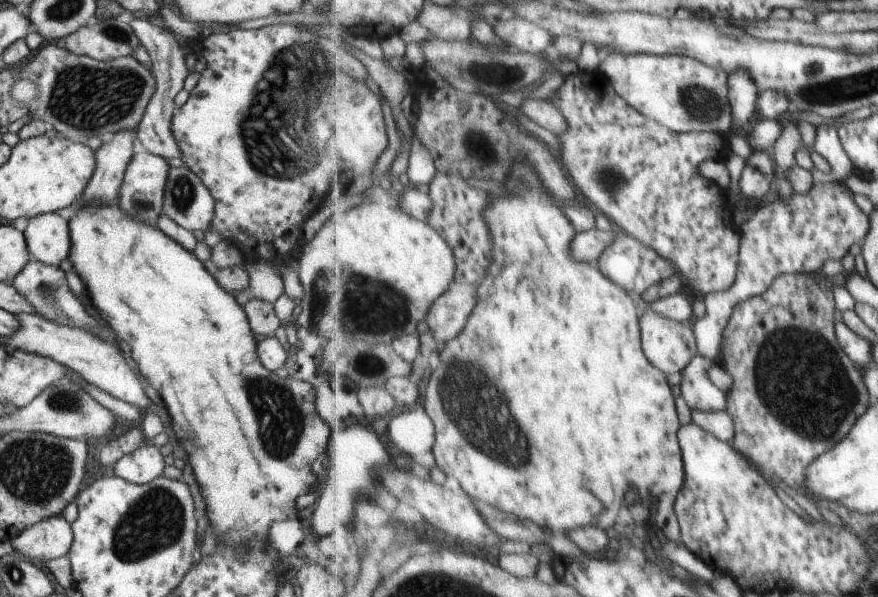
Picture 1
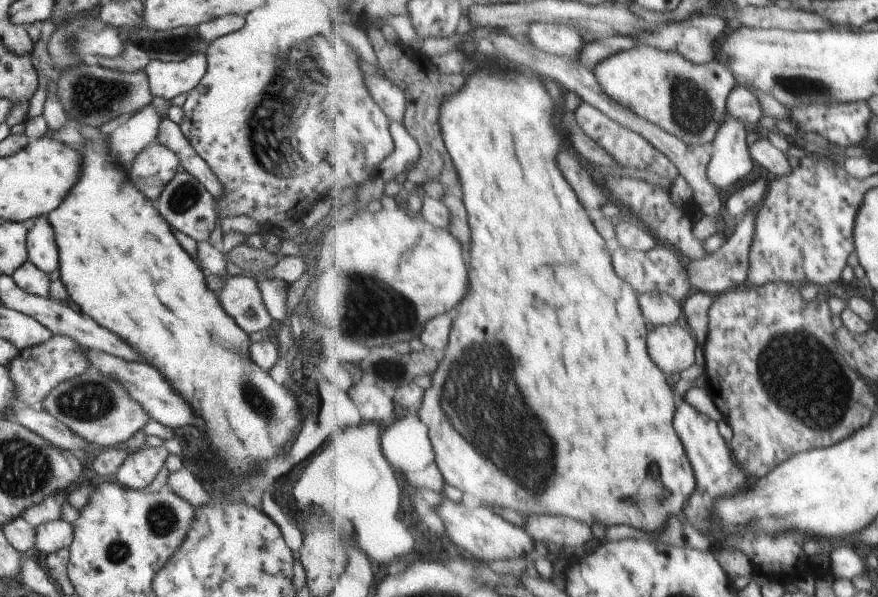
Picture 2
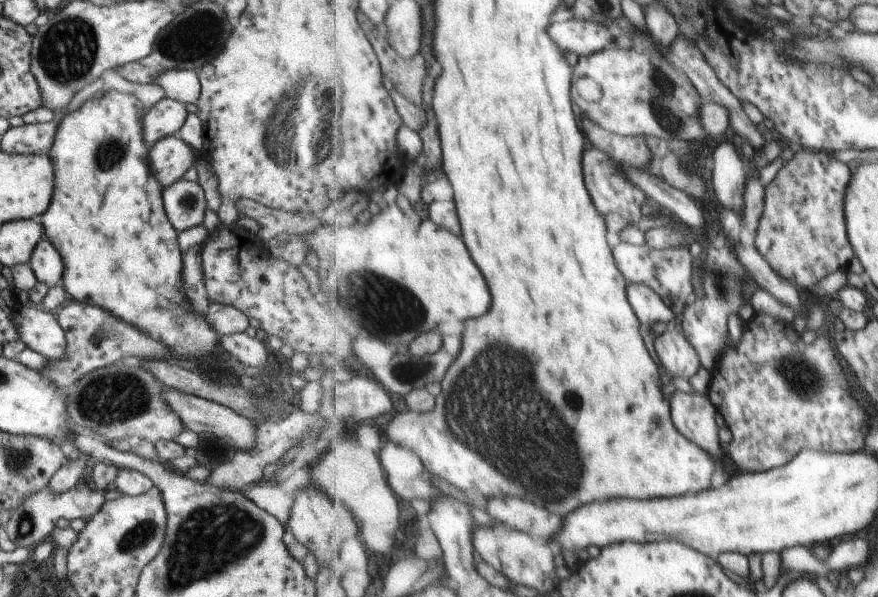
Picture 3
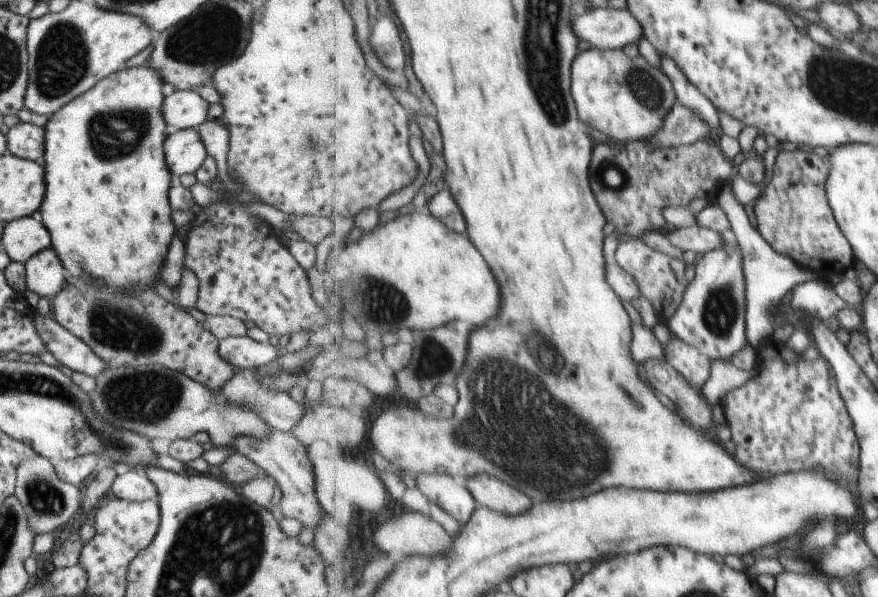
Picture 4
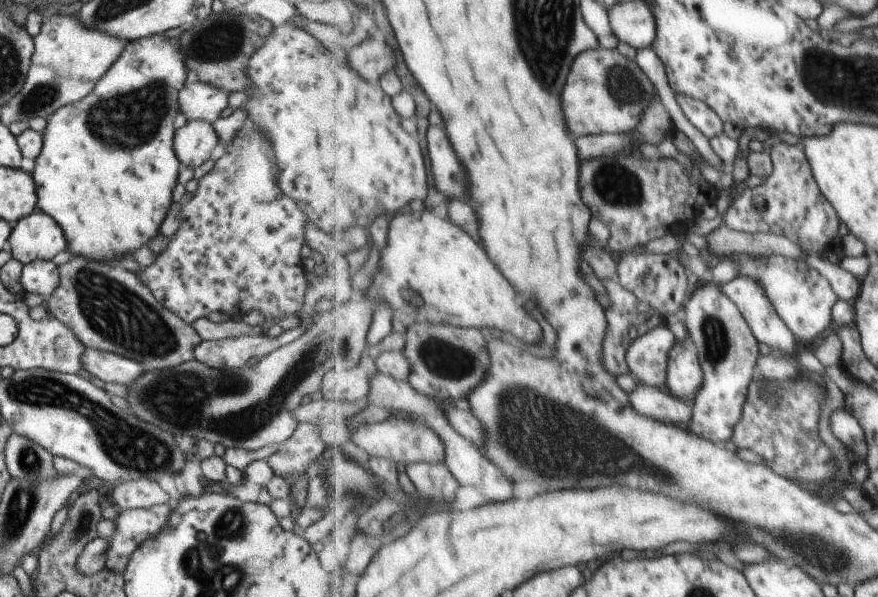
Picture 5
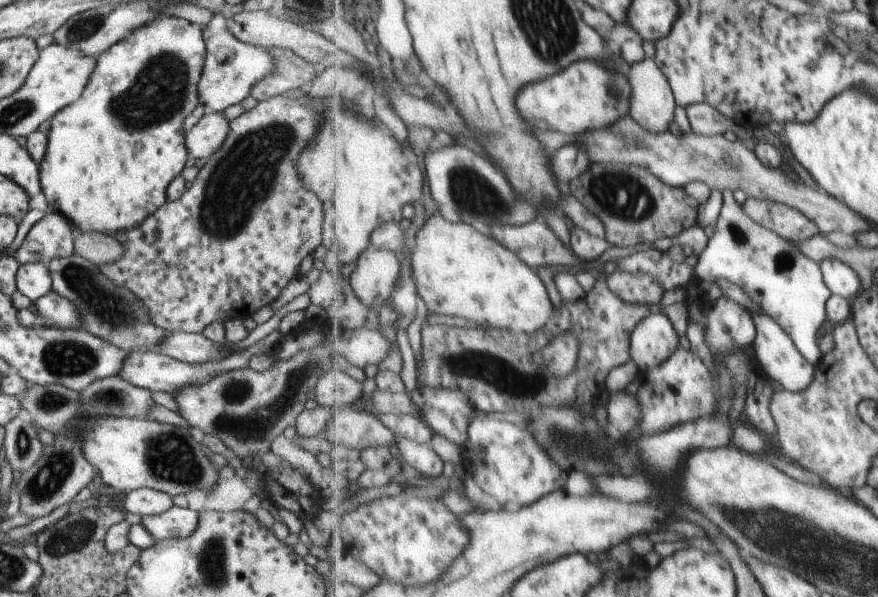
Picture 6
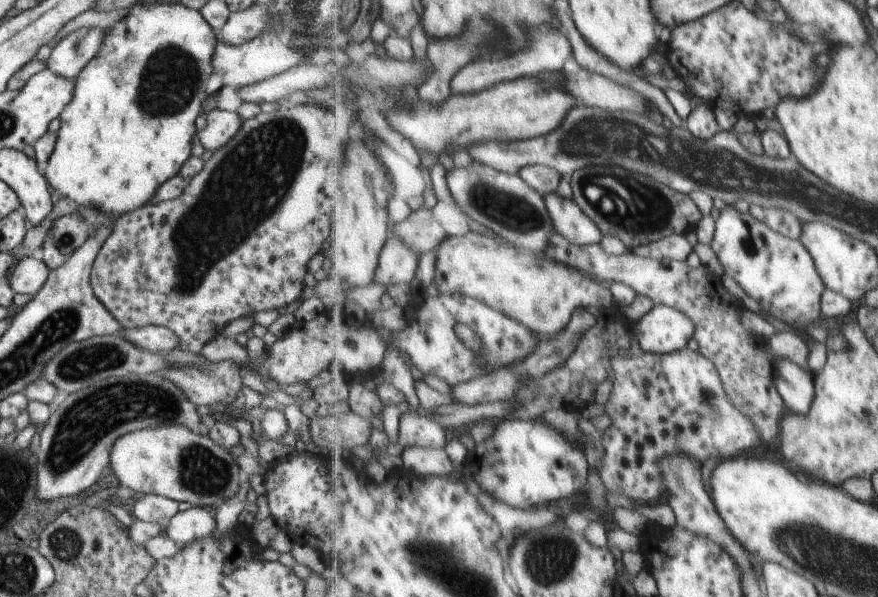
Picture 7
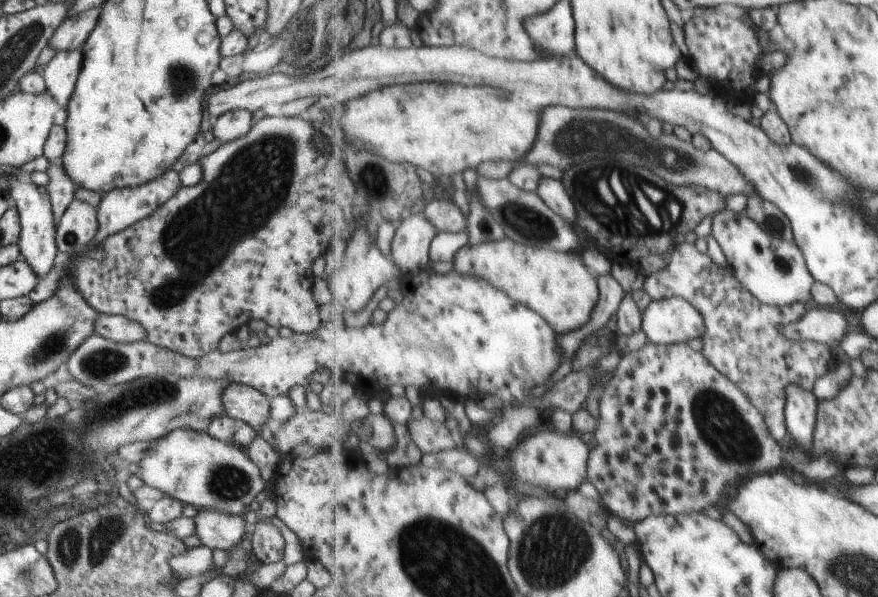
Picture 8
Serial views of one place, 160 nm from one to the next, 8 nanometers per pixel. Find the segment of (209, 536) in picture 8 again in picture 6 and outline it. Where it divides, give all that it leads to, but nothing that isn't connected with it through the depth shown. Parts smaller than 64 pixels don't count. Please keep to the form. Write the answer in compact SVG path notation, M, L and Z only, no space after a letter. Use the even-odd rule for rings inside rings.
M171 505L165 512L141 517L140 525L155 541L185 538L197 524L197 512Z

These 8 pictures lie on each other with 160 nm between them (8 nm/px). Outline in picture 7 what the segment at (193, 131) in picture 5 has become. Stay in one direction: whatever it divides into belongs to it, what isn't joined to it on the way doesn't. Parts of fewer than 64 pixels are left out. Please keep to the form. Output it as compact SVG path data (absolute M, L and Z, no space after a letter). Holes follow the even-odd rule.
M217 111L206 112L205 126L195 135L196 141L204 150L222 148L239 131L241 121L236 112Z

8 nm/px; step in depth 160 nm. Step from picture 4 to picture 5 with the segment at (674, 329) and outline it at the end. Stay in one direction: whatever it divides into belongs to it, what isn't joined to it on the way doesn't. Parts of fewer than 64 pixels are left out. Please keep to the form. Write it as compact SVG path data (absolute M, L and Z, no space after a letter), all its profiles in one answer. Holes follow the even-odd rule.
M707 279L687 298L678 317L697 348L705 371L705 384L697 394L693 420L688 428L702 437L724 443L733 436L751 381L758 373L759 341L740 308L724 293L720 284Z

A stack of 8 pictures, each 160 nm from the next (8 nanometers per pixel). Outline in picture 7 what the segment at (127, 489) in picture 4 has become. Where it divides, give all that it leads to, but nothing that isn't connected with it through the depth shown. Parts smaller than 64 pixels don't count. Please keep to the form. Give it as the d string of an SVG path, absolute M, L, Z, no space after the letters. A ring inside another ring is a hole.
M155 494L137 495L131 504L135 519L151 525L163 524L178 512L177 503Z

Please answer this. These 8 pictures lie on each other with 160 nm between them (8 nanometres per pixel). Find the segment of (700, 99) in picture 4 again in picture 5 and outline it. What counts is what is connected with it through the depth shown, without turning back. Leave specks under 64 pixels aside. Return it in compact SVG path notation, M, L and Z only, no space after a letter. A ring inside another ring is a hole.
M681 93L676 95L678 103L697 128L700 128L709 138L723 133L721 117L703 100L694 99Z

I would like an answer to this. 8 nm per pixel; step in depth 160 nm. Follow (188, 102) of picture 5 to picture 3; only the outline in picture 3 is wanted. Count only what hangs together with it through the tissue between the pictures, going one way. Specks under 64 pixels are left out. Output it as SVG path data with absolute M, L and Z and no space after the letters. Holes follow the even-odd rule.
M165 98L157 101L140 119L144 145L150 147L160 138L175 134L186 114L184 104L179 101Z

